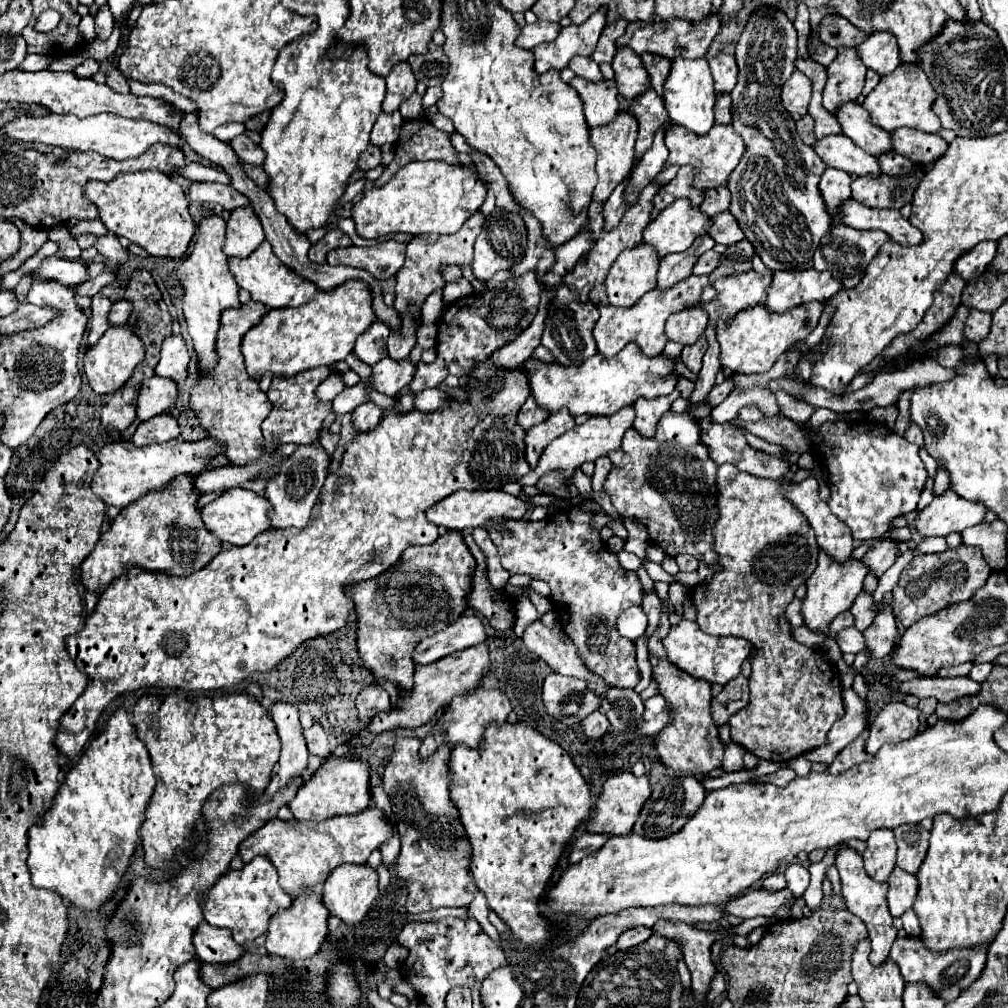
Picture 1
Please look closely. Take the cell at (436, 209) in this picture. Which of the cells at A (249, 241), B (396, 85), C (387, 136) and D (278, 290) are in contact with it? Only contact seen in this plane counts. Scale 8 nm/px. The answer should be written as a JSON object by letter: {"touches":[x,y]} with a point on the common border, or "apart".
{"A":"apart","B":"apart","C":"apart","D":"apart"}

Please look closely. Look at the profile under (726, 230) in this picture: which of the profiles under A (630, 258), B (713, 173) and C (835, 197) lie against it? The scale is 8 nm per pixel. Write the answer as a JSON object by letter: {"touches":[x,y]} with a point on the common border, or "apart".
{"A":"apart","B":"apart","C":"apart"}

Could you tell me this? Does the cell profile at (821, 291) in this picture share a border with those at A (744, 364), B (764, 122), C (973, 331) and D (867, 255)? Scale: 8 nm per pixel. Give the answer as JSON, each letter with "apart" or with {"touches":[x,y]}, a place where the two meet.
{"A":{"touches":[785,311]},"B":{"touches":[792,270]},"C":"apart","D":{"touches":[831,275]}}

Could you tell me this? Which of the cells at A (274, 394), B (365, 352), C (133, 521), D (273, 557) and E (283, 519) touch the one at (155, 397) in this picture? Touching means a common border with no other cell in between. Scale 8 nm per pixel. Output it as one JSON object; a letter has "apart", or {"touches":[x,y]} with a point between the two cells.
{"A":"apart","B":"apart","C":"apart","D":"apart","E":"apart"}

